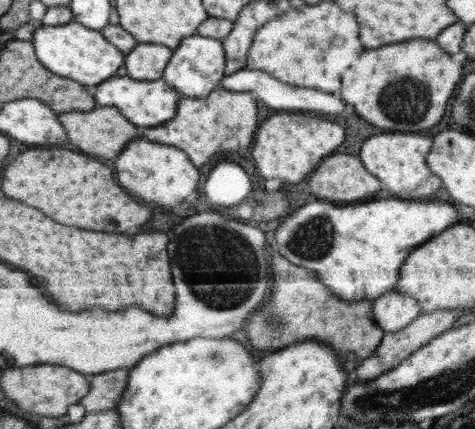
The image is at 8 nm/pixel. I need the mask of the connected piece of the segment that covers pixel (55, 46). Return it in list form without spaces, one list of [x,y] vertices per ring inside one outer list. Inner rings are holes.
[[[74,20],[58,26],[41,25],[34,31],[32,43],[35,55],[52,72],[91,88],[116,76],[126,58],[126,54],[108,41],[103,33]]]

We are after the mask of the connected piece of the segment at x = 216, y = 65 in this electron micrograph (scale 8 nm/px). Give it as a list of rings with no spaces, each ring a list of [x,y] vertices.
[[[194,34],[184,38],[173,49],[172,58],[164,68],[162,78],[181,96],[204,98],[216,89],[224,78],[225,64],[225,50],[221,39]]]

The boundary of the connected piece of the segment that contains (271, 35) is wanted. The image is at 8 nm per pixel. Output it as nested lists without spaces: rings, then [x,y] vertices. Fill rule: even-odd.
[[[319,2],[285,12],[280,18],[260,26],[247,52],[245,66],[270,72],[286,84],[334,92],[340,88],[342,74],[362,50],[354,12],[340,12],[332,2]]]

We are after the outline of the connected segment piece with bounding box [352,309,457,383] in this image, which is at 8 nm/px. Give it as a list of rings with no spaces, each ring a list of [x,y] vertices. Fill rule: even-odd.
[[[436,310],[426,314],[418,315],[407,327],[396,333],[386,333],[382,338],[381,344],[376,348],[372,356],[360,363],[352,377],[356,383],[366,383],[377,376],[380,376],[396,368],[403,360],[406,360],[413,352],[428,345],[430,340],[437,338],[440,334],[447,332],[453,326],[457,325],[455,310]]]

